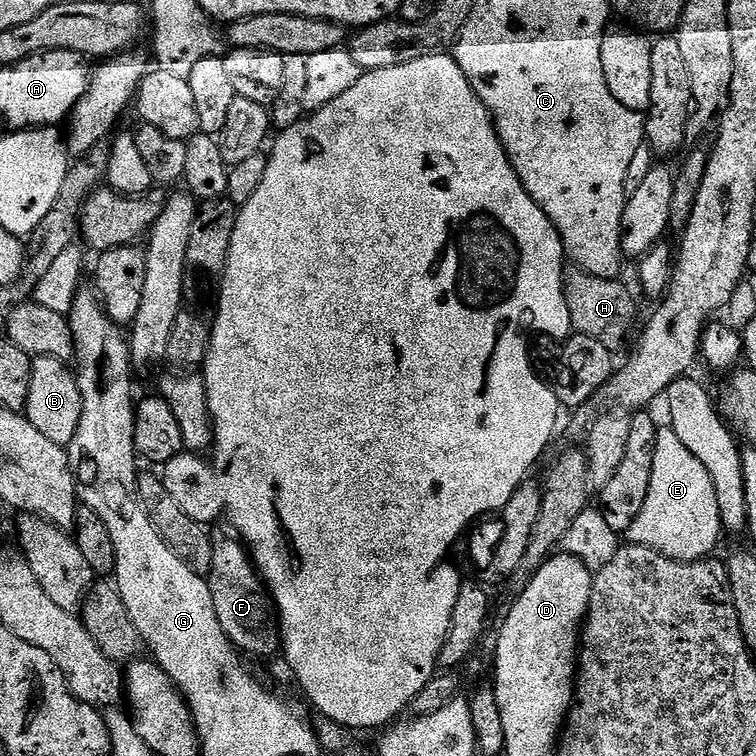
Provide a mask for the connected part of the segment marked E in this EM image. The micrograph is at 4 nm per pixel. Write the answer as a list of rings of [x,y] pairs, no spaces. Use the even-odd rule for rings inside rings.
[[[671,426],[657,427],[654,466],[646,506],[642,506],[642,514],[634,518],[626,536],[631,543],[652,548],[671,560],[691,561],[711,557],[722,537],[714,482],[710,482],[706,466],[702,466],[702,462],[698,462],[698,458],[694,458],[686,446],[682,446],[682,438],[674,434]]]

